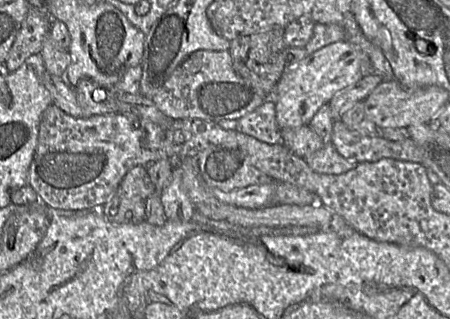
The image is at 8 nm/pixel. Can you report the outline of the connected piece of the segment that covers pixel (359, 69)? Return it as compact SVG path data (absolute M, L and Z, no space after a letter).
M346 41L332 43L309 54L301 61L287 66L273 93L267 96L267 100L271 100L275 104L276 122L281 130L308 126L319 109L326 105L335 94L349 88L370 74L373 74L370 59L359 46Z

